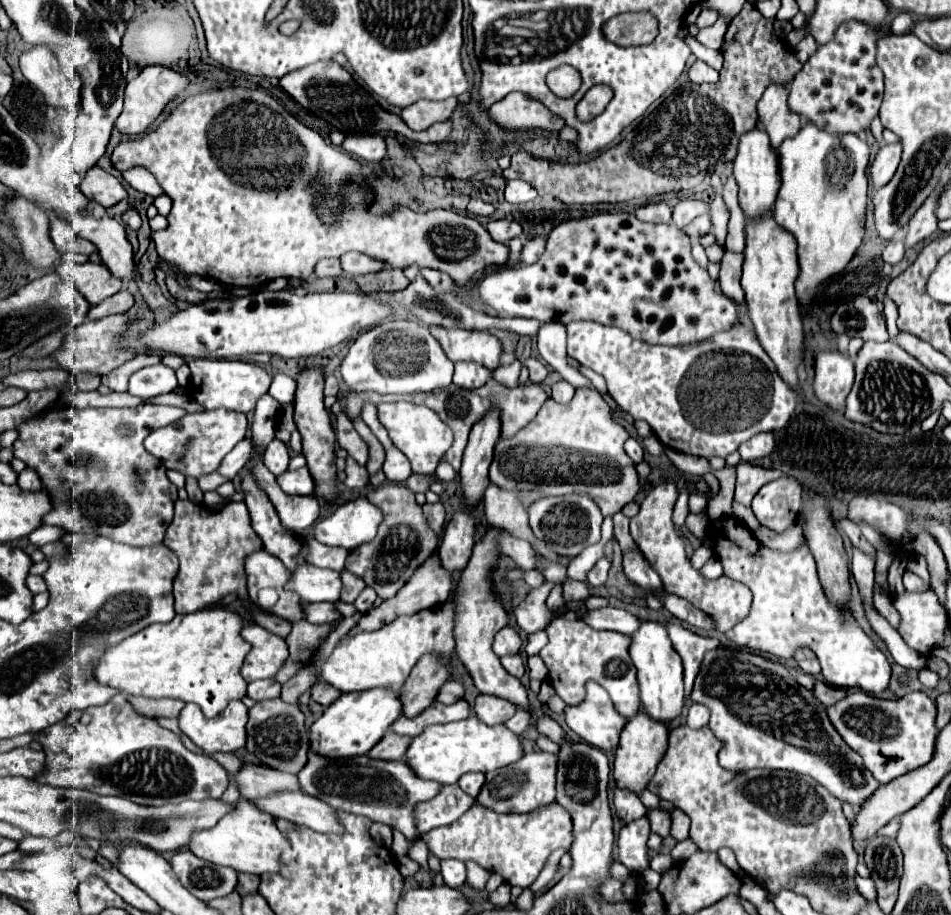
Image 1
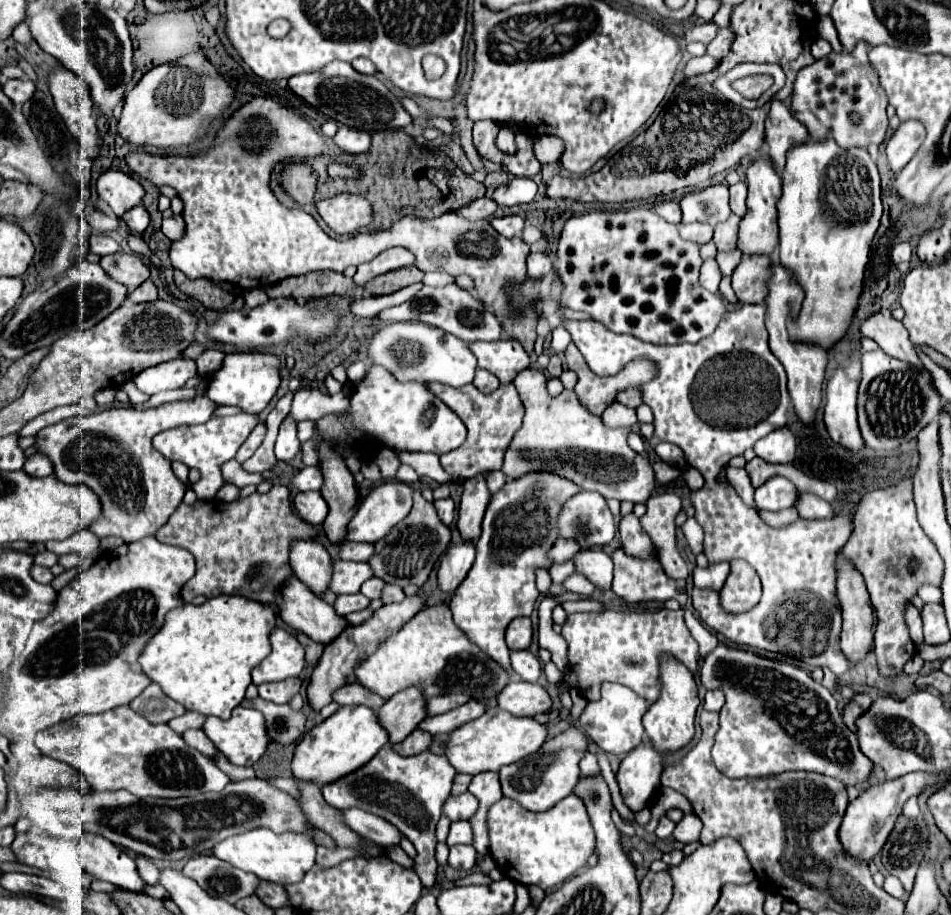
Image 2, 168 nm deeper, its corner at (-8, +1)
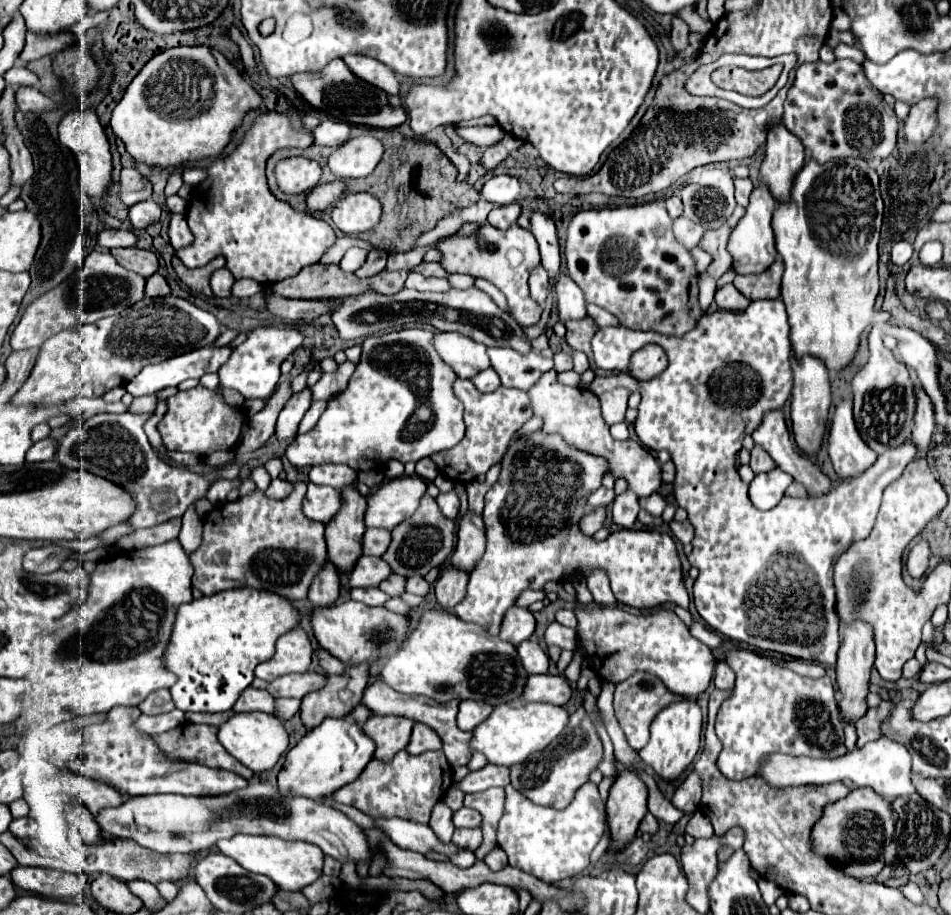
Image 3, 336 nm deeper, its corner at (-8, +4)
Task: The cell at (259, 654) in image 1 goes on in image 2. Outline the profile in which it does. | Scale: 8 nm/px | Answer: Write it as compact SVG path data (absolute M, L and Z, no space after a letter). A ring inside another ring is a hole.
M276 628L270 634L272 652L252 670L252 682L264 684L272 680L284 680L290 676L300 676L304 668L304 648L286 630Z

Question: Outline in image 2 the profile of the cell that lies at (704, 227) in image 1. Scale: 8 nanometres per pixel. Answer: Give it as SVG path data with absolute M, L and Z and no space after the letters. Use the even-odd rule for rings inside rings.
M680 224L680 236L696 244L706 244L712 240L714 228L708 224Z

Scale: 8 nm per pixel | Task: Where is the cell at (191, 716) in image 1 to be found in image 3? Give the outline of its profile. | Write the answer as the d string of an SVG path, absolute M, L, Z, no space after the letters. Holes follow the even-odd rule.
M260 711L252 713L236 713L232 719L228 719L220 731L218 741L224 745L228 753L232 753L240 763L250 767L254 773L262 773L272 769L280 755L288 749L288 731L284 729L284 723L272 715L264 715Z

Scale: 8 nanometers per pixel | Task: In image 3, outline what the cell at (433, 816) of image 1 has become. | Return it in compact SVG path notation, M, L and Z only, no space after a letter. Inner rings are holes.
M492 787L482 793L466 795L464 805L480 811L480 815L486 821L486 853L490 847L496 845L496 827L500 821L500 815L504 813L504 789Z

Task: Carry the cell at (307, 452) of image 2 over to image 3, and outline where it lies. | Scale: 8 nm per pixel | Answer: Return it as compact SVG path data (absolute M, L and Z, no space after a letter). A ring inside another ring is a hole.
M402 329L402 331L394 331L394 333L388 333L388 335L382 335L382 337L368 337L364 339L362 343L362 357L360 357L360 363L354 371L354 375L350 377L348 381L348 387L336 395L334 399L330 399L328 403L328 409L322 413L322 417L318 419L316 427L304 435L296 435L296 439L290 441L290 445L286 447L286 459L296 465L296 467L312 467L312 465L320 465L320 463L344 463L348 467L352 467L354 471L370 471L370 470L384 470L386 461L390 459L396 459L400 463L408 463L408 461L420 461L422 457L430 457L438 451L444 451L444 449L450 449L454 447L462 437L464 437L464 421L462 421L462 403L460 399L456 399L454 391L452 391L452 383L458 379L456 371L452 371L452 367L446 367L446 363L440 359L440 355L436 355L436 349L432 347L432 339L434 339L434 331L424 331L424 329ZM390 371L410 371L410 383L408 381L402 381L398 377L394 377Z

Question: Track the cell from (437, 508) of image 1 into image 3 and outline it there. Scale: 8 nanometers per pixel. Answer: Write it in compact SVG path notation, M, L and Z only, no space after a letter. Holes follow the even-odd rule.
M454 489L448 491L448 493L440 493L440 495L436 497L436 501L438 501L440 511L444 513L444 517L456 519L458 509L460 509L460 497L458 497L458 493L456 493Z

